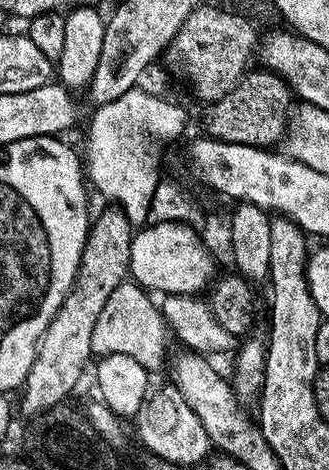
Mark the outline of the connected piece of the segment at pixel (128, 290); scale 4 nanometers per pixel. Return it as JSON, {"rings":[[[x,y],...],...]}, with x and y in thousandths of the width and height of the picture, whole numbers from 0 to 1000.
{"rings":[[[407,598],[374,600],[368,613],[343,621],[331,647],[319,647],[307,681],[295,681],[295,700],[283,704],[283,755],[304,764],[392,757],[450,791],[489,785],[508,770],[514,696],[492,657],[459,634],[468,632]]]}

